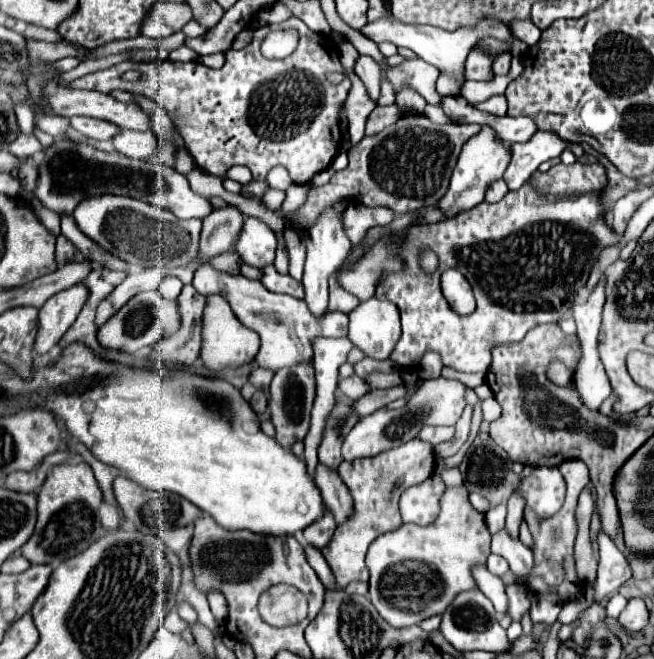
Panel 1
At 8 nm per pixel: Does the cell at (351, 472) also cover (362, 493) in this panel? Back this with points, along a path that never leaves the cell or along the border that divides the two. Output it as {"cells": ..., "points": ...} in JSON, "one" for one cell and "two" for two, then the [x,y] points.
{"cells":"one","points":[[365,481]]}

